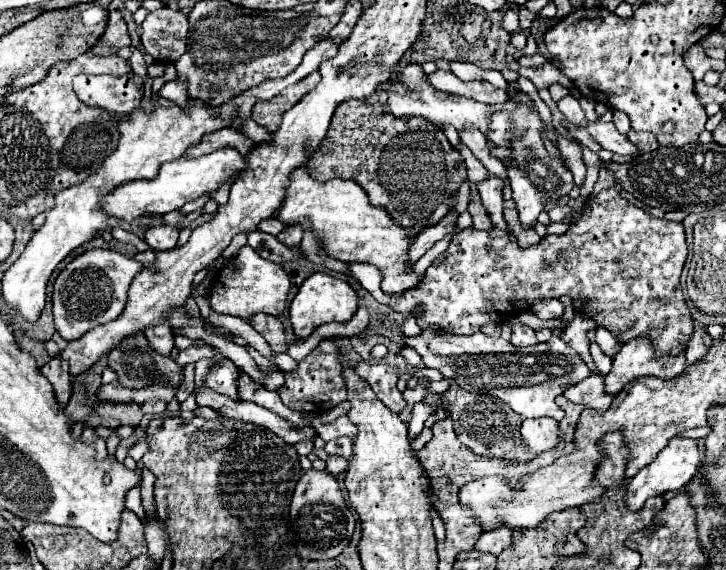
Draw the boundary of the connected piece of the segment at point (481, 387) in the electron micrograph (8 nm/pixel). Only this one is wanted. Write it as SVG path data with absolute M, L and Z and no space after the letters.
M428 328L416 338L406 338L406 344L422 356L426 368L440 370L442 376L448 376L468 392L500 398L522 418L530 418L530 414L548 414L560 422L564 416L554 404L556 382L572 382L590 374L582 358L568 344L564 346L558 336L530 348L518 348L504 338L490 338L482 332L456 336L440 328Z

